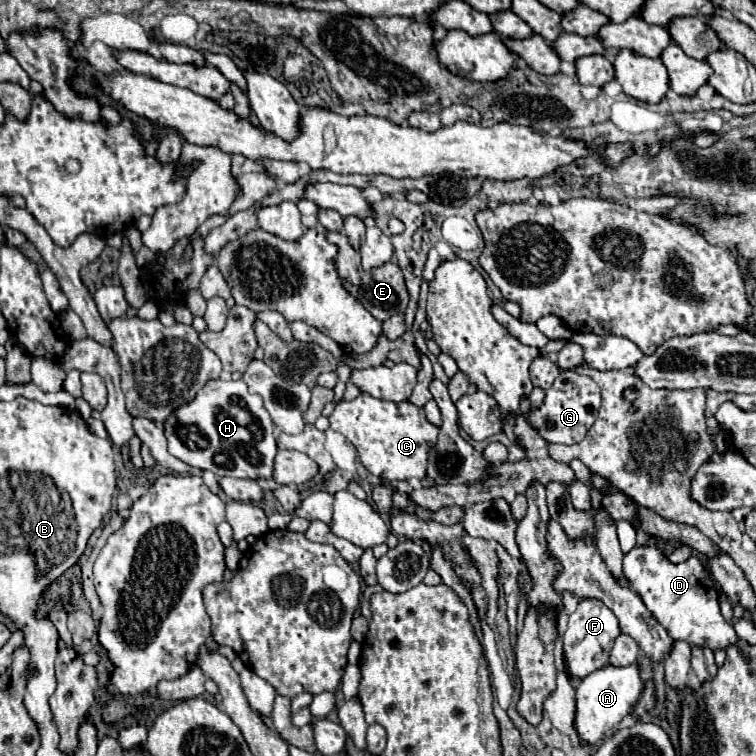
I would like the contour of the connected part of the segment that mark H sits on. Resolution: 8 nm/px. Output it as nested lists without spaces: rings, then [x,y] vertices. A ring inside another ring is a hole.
[[[215,380],[207,382],[207,390],[195,398],[195,402],[189,402],[187,406],[181,406],[171,414],[171,418],[163,424],[165,436],[169,442],[169,452],[183,460],[189,466],[201,468],[201,470],[211,470],[217,478],[249,478],[249,480],[269,480],[273,476],[273,460],[277,454],[277,442],[275,442],[275,426],[271,422],[269,412],[263,406],[263,398],[251,396],[247,390],[247,384],[243,380]],[[217,454],[227,454],[229,462],[217,464],[215,456]]]

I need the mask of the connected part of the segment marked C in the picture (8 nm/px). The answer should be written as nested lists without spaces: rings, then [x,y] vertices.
[[[355,398],[337,406],[329,416],[331,430],[343,434],[355,446],[361,464],[385,480],[423,480],[427,458],[437,444],[439,428],[425,418],[425,410],[411,402],[381,402],[377,398]]]

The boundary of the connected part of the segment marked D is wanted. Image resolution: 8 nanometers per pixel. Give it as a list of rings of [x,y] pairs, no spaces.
[[[637,544],[623,554],[623,578],[629,580],[649,614],[675,640],[685,640],[691,646],[709,646],[713,652],[739,646],[733,624],[727,622],[719,610],[719,588],[707,566],[697,556],[689,556],[685,562],[673,564],[665,556],[663,546]]]

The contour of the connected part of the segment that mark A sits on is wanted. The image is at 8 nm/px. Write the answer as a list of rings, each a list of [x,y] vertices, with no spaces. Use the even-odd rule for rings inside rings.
[[[603,666],[595,672],[591,672],[587,678],[583,678],[577,686],[577,716],[575,716],[575,728],[579,736],[589,744],[599,744],[603,736],[617,726],[635,706],[641,690],[645,688],[645,680],[641,678],[639,666]]]

